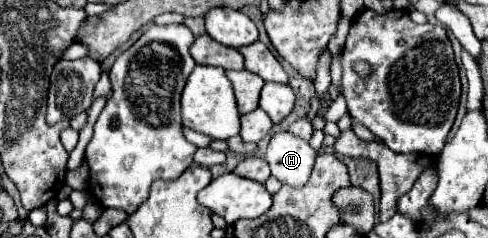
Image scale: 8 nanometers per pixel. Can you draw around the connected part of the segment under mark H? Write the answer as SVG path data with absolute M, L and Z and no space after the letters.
M289 131L273 135L265 153L271 175L291 187L303 187L309 181L315 157L317 153L311 145Z

